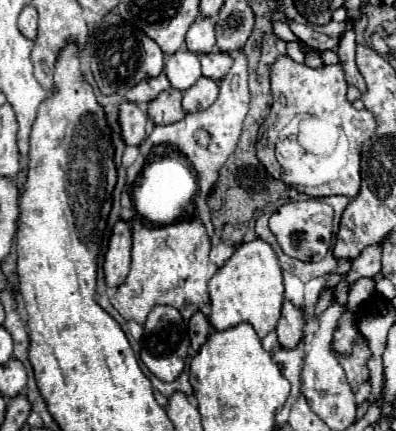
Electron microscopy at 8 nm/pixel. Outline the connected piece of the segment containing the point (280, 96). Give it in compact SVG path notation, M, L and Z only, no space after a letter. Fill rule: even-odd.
M285 54L285 56L277 58L277 62L271 66L271 94L273 94L271 112L269 112L267 120L263 122L265 130L261 130L263 148L257 148L257 158L267 168L267 172L271 176L275 176L277 180L281 178L281 168L273 156L273 148L275 148L279 132L287 126L287 122L291 122L295 116L301 116L301 114L315 114L315 116L321 116L321 120L325 120L329 124L343 126L343 132L349 140L351 154L349 154L347 166L341 170L343 172L341 178L337 178L329 184L323 184L323 186L313 186L313 188L297 186L297 190L307 196L313 196L313 198L323 198L323 196L333 196L333 194L343 194L347 198L355 198L359 194L359 186L361 186L361 144L375 134L375 116L371 116L371 112L367 108L357 110L347 100L347 80L345 80L345 72L343 72L341 64L309 68L305 64L295 62L293 58L289 58Z

